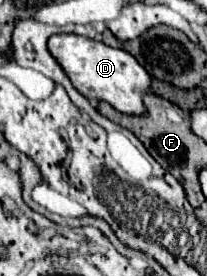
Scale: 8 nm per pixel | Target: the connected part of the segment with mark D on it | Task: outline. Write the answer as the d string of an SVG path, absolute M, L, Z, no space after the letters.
M55 34L49 38L49 52L63 66L73 86L89 100L103 100L129 116L143 116L147 108L143 96L151 88L151 76L147 70L125 50L111 48L103 42L77 36L77 34Z

